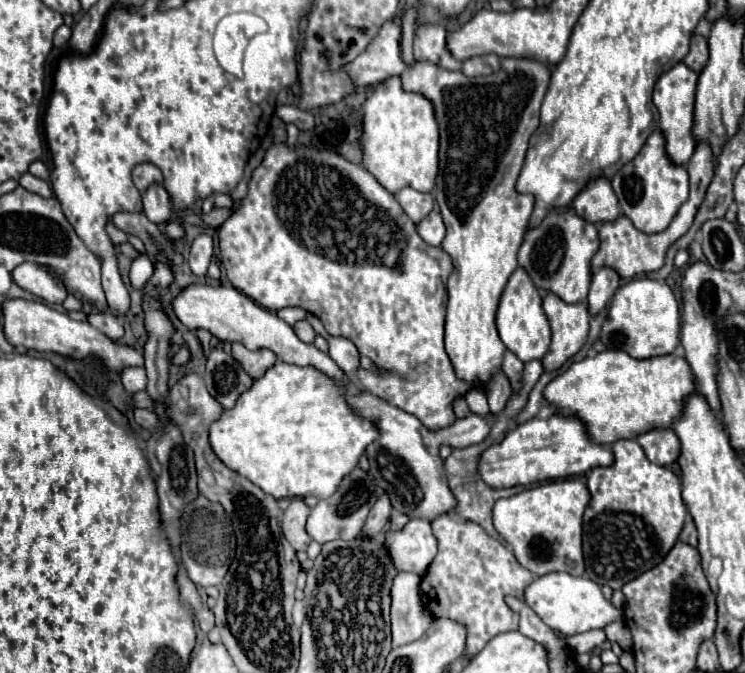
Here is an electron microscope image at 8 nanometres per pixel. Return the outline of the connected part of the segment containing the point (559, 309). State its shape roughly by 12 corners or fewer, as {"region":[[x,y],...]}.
{"region":[[545,295],[553,337],[541,361],[555,371],[583,347],[591,315],[585,303]]}

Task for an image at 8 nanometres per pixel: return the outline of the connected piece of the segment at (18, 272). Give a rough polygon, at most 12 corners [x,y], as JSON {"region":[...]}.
{"region":[[23,263],[11,275],[47,303],[63,303],[63,283],[47,267]]}

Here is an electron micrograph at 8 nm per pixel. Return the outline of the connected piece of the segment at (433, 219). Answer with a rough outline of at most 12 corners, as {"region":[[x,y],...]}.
{"region":[[437,207],[417,225],[429,245],[441,245],[445,223]]}

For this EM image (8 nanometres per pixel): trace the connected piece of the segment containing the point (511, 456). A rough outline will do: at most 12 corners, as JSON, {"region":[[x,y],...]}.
{"region":[[529,419],[479,457],[489,487],[611,463],[579,419]]}

